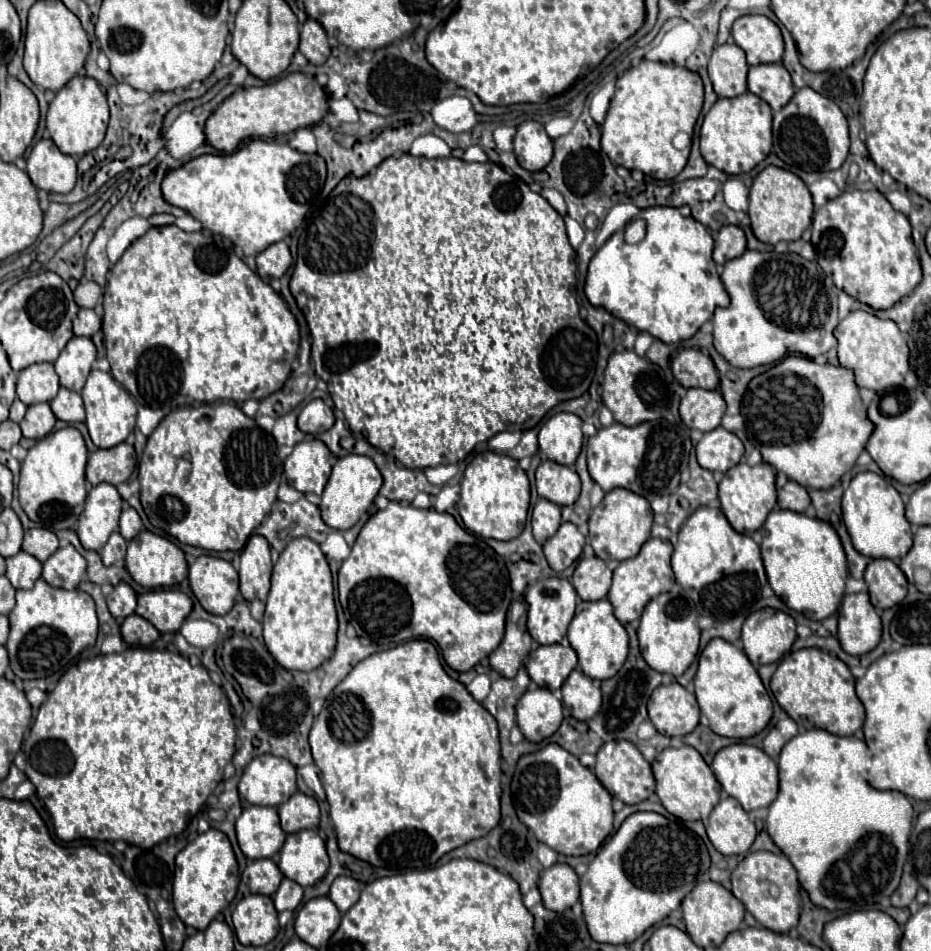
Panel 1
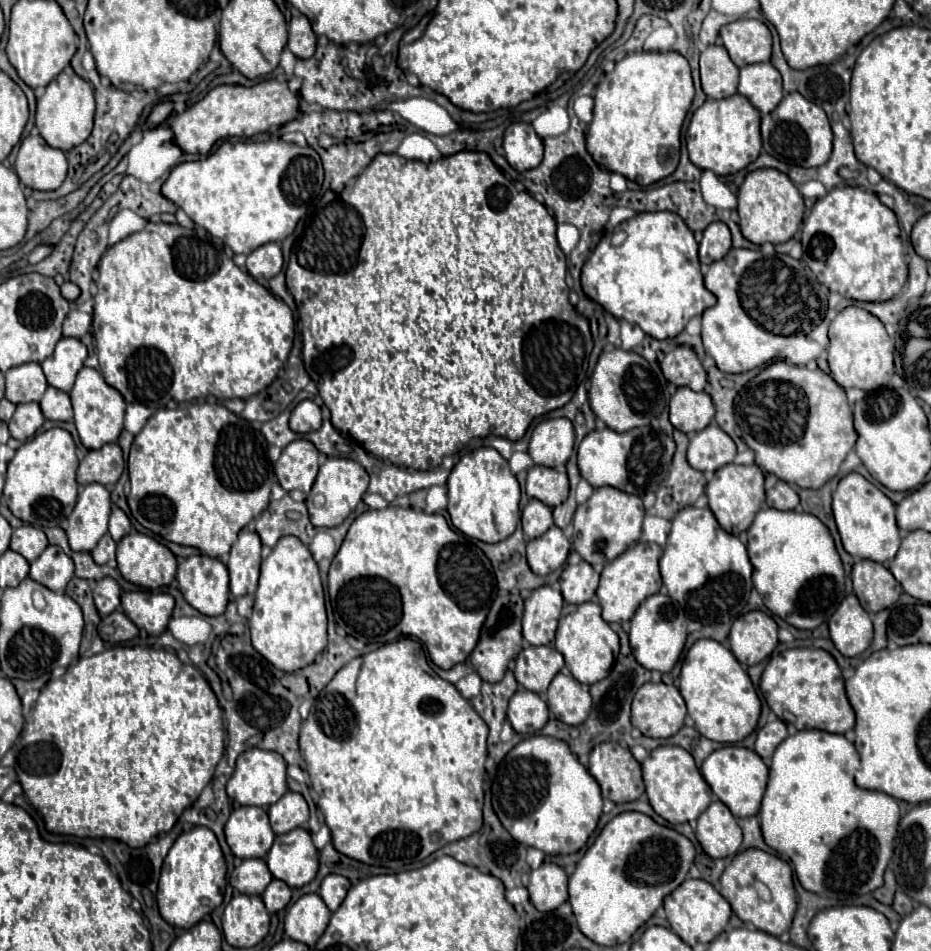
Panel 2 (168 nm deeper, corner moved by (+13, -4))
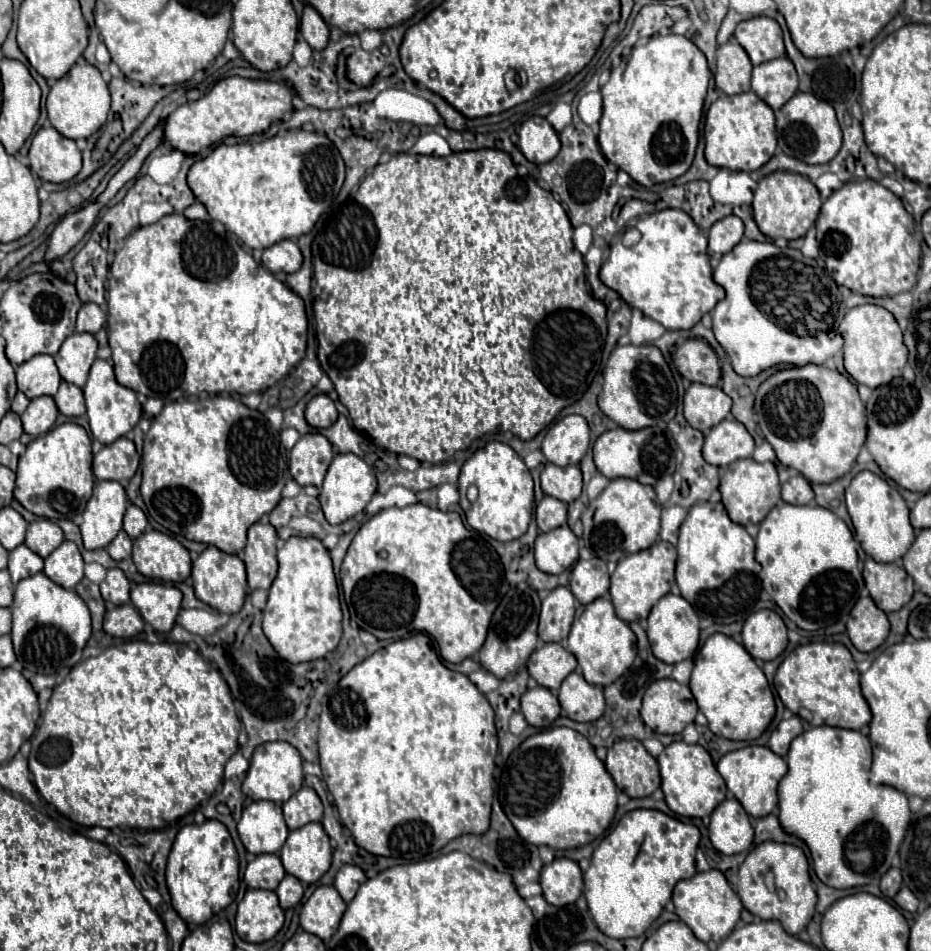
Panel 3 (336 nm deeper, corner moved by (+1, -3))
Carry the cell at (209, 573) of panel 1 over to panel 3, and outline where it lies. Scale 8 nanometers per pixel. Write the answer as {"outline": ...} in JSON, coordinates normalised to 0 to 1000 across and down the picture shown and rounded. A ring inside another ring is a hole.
{"outline":[[[226,573],[206,592],[206,611],[208,611],[211,628],[215,632],[219,632],[221,636],[234,640],[236,645],[249,647],[260,640],[262,628],[264,628],[264,600],[262,600],[262,592],[256,584],[234,579],[232,575]]]}

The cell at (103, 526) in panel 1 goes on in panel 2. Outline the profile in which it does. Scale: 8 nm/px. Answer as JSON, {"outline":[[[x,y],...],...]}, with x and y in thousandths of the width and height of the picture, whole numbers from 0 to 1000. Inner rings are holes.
{"outline":[[[95,509],[88,513],[71,555],[79,580],[97,580],[116,559],[118,534],[118,517],[110,509]]]}

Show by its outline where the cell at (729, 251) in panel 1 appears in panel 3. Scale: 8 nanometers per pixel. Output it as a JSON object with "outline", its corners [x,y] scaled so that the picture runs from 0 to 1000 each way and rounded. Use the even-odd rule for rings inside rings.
{"outline":[[[782,226],[765,237],[760,245],[760,268],[773,272],[778,266],[786,264],[799,247],[799,237],[791,226]]]}

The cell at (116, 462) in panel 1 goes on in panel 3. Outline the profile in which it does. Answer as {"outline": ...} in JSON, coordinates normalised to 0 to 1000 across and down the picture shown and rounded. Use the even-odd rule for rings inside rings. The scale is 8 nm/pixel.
{"outline":[[[131,460],[118,468],[112,468],[103,478],[101,478],[101,489],[99,495],[103,504],[120,504],[120,506],[131,506],[131,504],[142,504],[150,487],[150,478],[146,476],[146,470],[140,462]]]}

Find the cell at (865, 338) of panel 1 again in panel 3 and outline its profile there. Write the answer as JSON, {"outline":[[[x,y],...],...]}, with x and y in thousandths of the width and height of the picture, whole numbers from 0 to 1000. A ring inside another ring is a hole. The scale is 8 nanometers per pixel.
{"outline":[[[924,321],[913,325],[904,335],[900,350],[907,354],[907,386],[919,403],[941,409],[969,394],[975,369],[962,335],[950,323]]]}

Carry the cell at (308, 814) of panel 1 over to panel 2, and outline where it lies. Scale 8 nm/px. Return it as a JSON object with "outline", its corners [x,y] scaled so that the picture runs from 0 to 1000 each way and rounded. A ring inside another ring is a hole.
{"outline":[[[307,833],[296,845],[288,850],[290,866],[296,877],[307,877],[331,864],[331,845],[320,833]]]}

